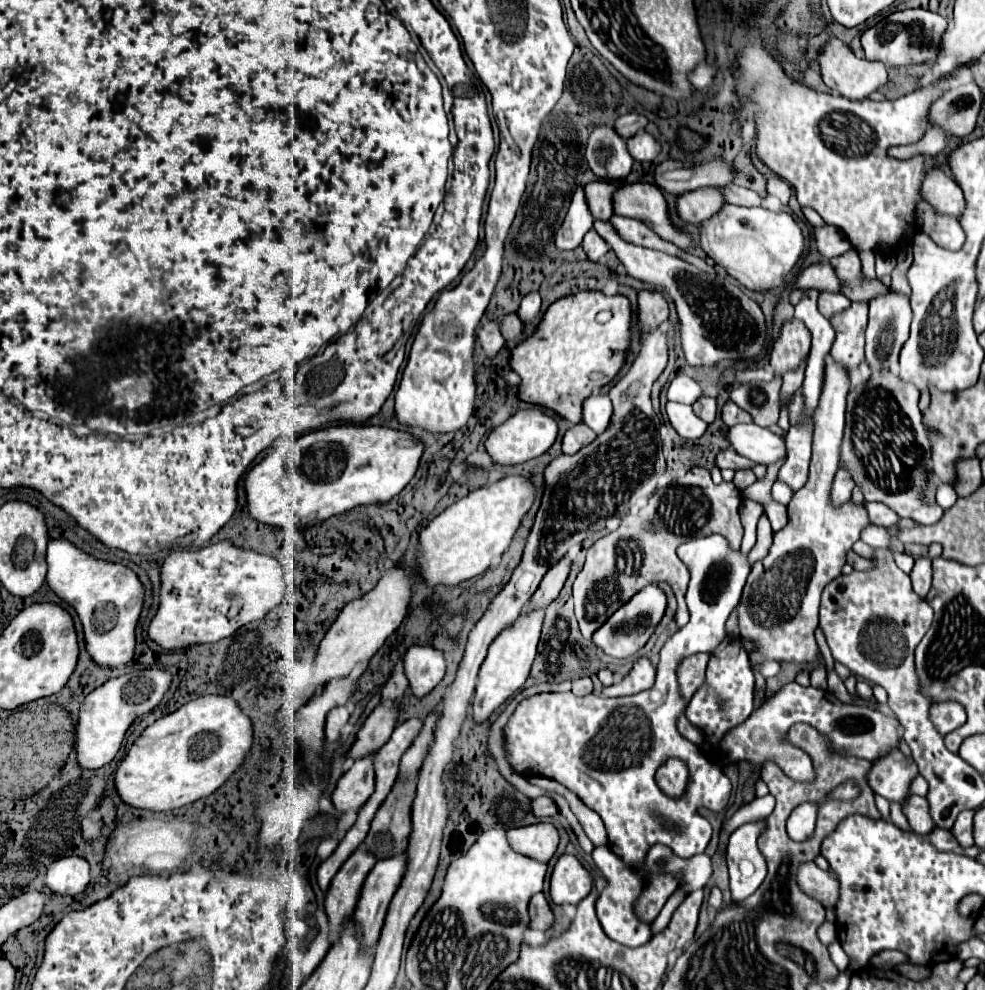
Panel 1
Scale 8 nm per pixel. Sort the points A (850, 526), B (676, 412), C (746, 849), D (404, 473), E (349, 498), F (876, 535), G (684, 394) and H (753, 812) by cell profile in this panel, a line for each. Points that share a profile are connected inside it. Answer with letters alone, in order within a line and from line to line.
A
B
C
D E
F
G
H

